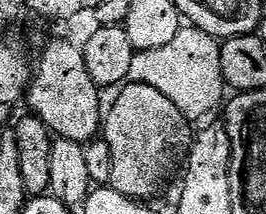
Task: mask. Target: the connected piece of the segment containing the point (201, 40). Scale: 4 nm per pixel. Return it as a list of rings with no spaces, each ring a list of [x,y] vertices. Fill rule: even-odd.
[[[183,27],[179,35],[167,43],[167,47],[134,52],[129,81],[147,84],[156,91],[161,91],[189,119],[205,117],[220,103],[221,92],[226,92],[227,89],[221,74],[221,45],[218,38],[207,35],[196,27]]]

